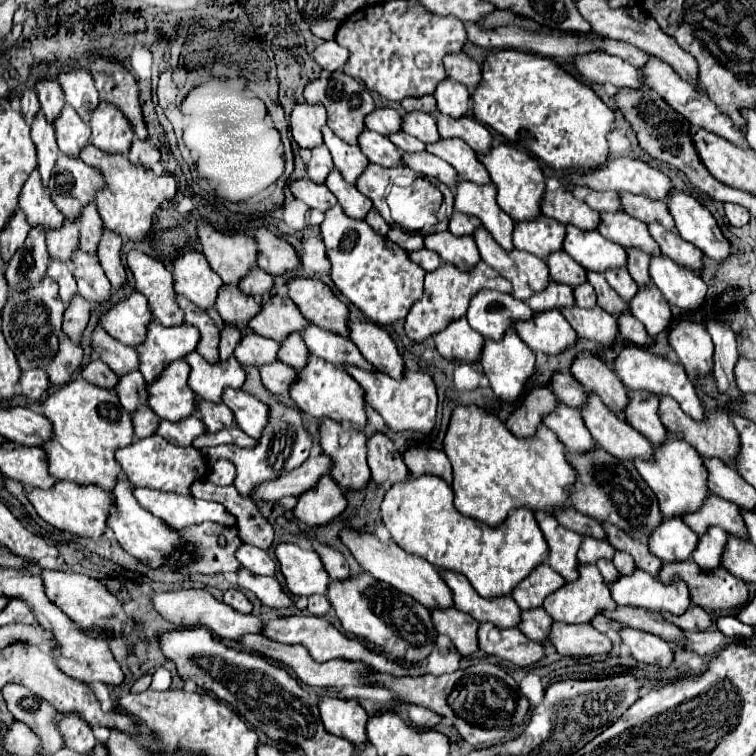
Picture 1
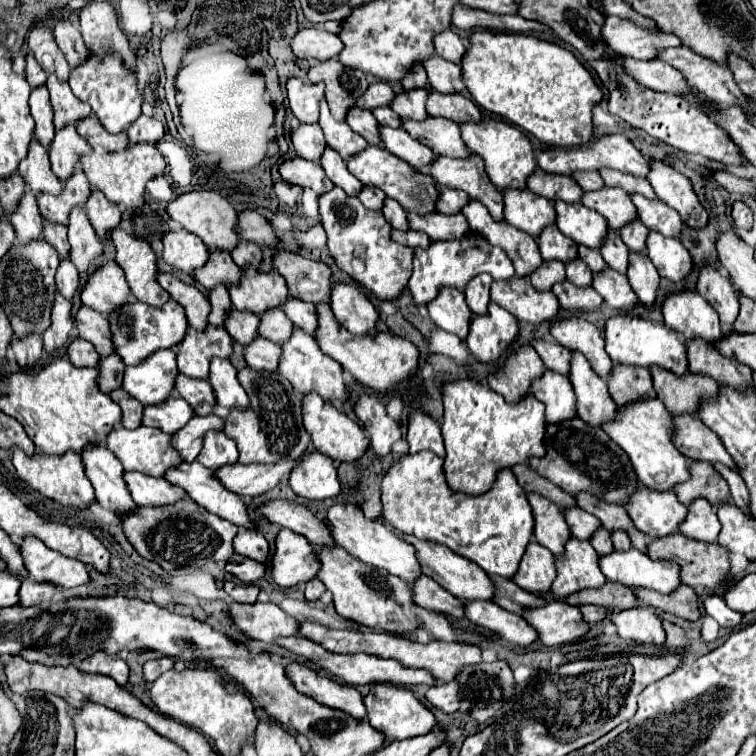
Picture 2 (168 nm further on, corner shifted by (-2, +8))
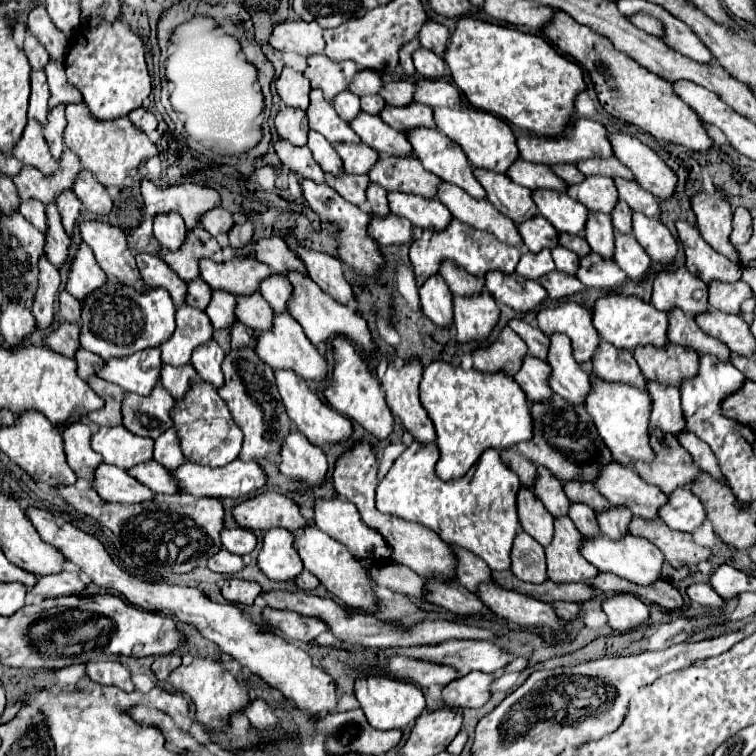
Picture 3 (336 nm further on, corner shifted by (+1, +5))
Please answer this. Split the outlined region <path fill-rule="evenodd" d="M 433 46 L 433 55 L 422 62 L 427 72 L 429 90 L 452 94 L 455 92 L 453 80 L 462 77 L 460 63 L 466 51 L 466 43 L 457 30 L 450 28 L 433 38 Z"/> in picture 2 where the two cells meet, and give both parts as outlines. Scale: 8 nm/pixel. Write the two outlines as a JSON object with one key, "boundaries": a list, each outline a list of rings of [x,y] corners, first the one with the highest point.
{"boundaries":[[[[450,28],[439,32],[433,38],[434,53],[451,63],[460,64],[466,51],[466,43],[458,34],[457,30]]],[[[434,52],[429,58],[425,58],[422,64],[427,72],[429,90],[440,91],[444,94],[455,92],[453,80],[462,77],[460,64],[451,63]]]]}

